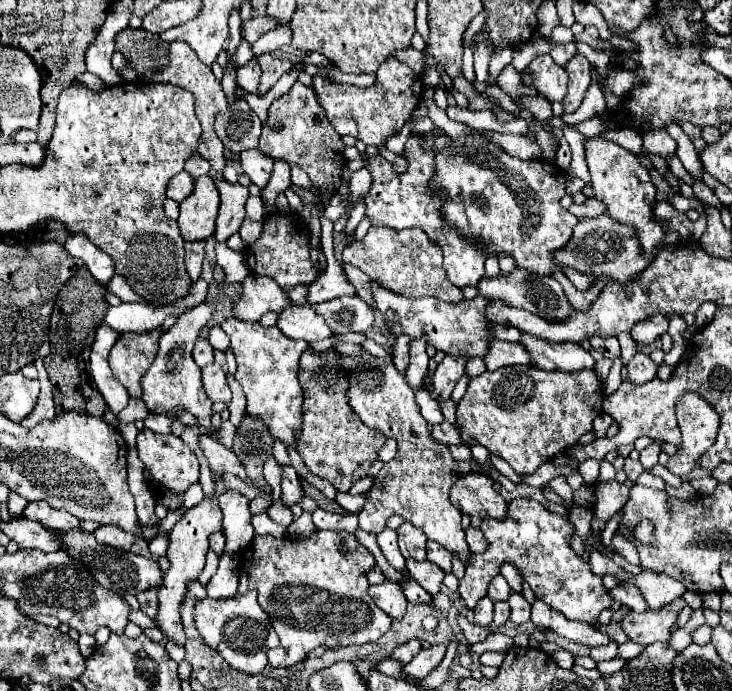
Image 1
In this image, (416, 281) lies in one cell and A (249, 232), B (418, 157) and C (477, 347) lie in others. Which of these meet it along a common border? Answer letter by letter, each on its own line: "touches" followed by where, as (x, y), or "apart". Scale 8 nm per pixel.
A: apart
B: touches (432, 240)
C: touches (414, 297)

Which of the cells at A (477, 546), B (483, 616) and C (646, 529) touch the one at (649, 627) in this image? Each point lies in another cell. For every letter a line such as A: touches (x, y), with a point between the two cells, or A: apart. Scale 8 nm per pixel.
A: apart
B: apart
C: apart

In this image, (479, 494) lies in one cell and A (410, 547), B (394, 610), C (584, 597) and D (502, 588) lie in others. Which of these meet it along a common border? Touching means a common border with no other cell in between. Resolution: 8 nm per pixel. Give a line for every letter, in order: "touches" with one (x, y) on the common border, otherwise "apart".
A: apart
B: apart
C: touches (498, 519)
D: apart

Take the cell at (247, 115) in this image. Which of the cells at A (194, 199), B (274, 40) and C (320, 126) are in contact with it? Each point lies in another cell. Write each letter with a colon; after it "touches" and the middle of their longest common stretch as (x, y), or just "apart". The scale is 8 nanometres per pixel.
A: apart
B: apart
C: touches (259, 136)

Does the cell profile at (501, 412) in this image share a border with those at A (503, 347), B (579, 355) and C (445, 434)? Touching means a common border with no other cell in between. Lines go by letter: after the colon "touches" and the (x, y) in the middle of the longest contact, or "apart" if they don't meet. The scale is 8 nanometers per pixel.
A: touches (507, 366)
B: touches (559, 370)
C: touches (459, 432)

